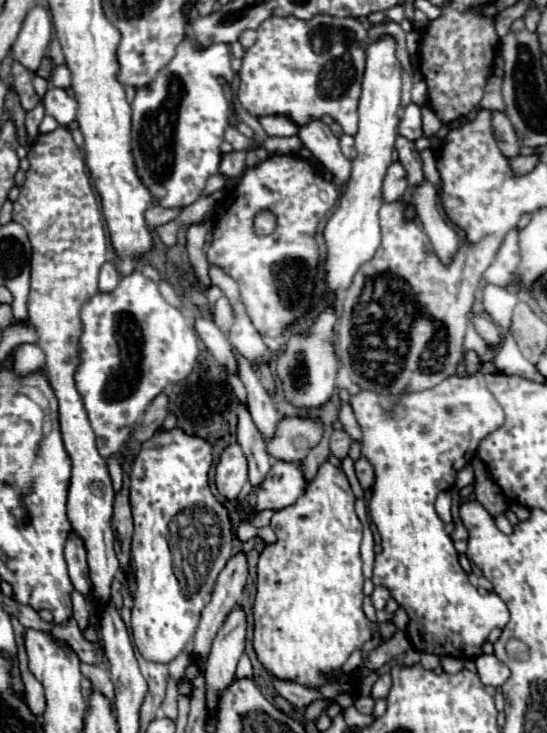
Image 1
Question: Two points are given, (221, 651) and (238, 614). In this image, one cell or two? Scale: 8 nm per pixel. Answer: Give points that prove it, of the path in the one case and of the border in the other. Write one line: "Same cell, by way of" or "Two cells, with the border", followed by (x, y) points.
Same cell, by way of (218, 640)

